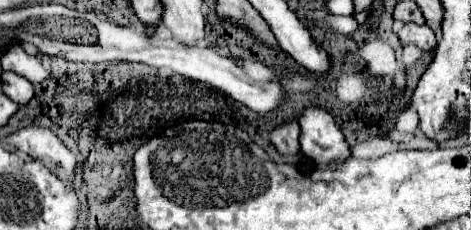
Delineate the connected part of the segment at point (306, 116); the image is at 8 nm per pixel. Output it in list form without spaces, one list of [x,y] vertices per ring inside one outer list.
[[[324,108],[304,110],[298,116],[298,122],[302,130],[300,136],[302,152],[316,164],[318,170],[326,170],[350,158],[350,146],[344,134]]]

